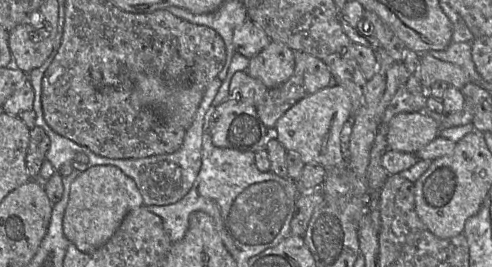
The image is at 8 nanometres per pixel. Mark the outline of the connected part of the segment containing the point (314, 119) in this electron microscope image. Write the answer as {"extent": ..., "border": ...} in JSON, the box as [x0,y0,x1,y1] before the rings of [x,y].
{"extent":[273,85,353,168],"border":[[[332,85],[321,89],[293,105],[278,119],[273,130],[274,137],[287,152],[297,153],[306,165],[327,168],[347,164],[343,153],[343,136],[350,137],[353,106],[347,91]]]}

